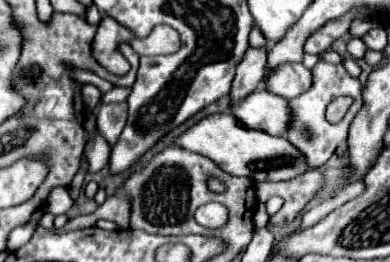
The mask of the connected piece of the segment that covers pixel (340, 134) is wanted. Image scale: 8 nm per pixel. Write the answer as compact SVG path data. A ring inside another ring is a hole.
M316 64L312 68L312 86L302 96L288 100L290 116L294 116L294 122L290 122L290 126L286 128L284 138L290 140L290 144L294 144L294 148L298 148L298 152L306 156L306 164L310 164L310 170L326 164L328 158L334 154L336 146L342 144L348 134L348 128L338 128L324 118L324 110L328 102L332 102L338 96L352 96L358 102L360 88L362 88L360 80L352 78L342 64ZM296 116L298 116L298 124L296 124Z

